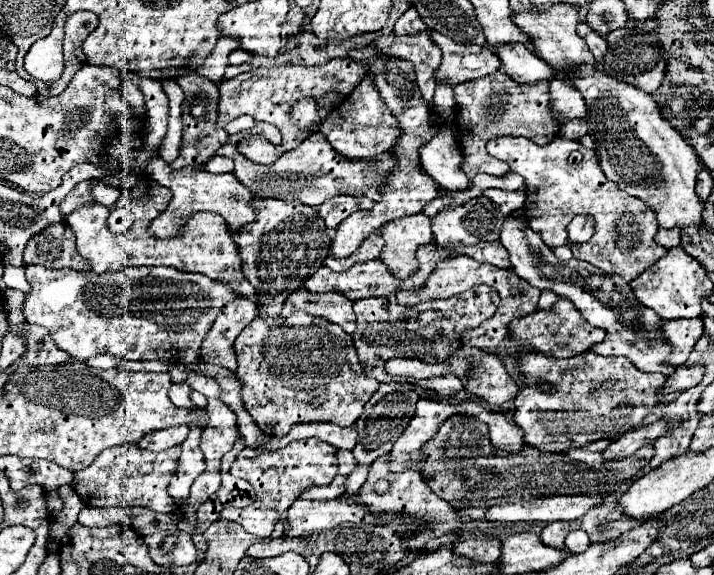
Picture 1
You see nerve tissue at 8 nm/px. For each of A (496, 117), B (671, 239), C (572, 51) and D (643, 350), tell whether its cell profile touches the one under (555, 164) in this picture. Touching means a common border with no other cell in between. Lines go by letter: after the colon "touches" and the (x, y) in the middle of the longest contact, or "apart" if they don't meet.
A: touches (516, 136)
B: touches (657, 242)
C: apart
D: touches (601, 269)

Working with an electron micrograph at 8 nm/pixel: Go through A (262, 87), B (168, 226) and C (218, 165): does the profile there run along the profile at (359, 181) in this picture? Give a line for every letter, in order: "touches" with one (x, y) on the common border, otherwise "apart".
A: touches (304, 139)
B: touches (244, 185)
C: touches (229, 157)

